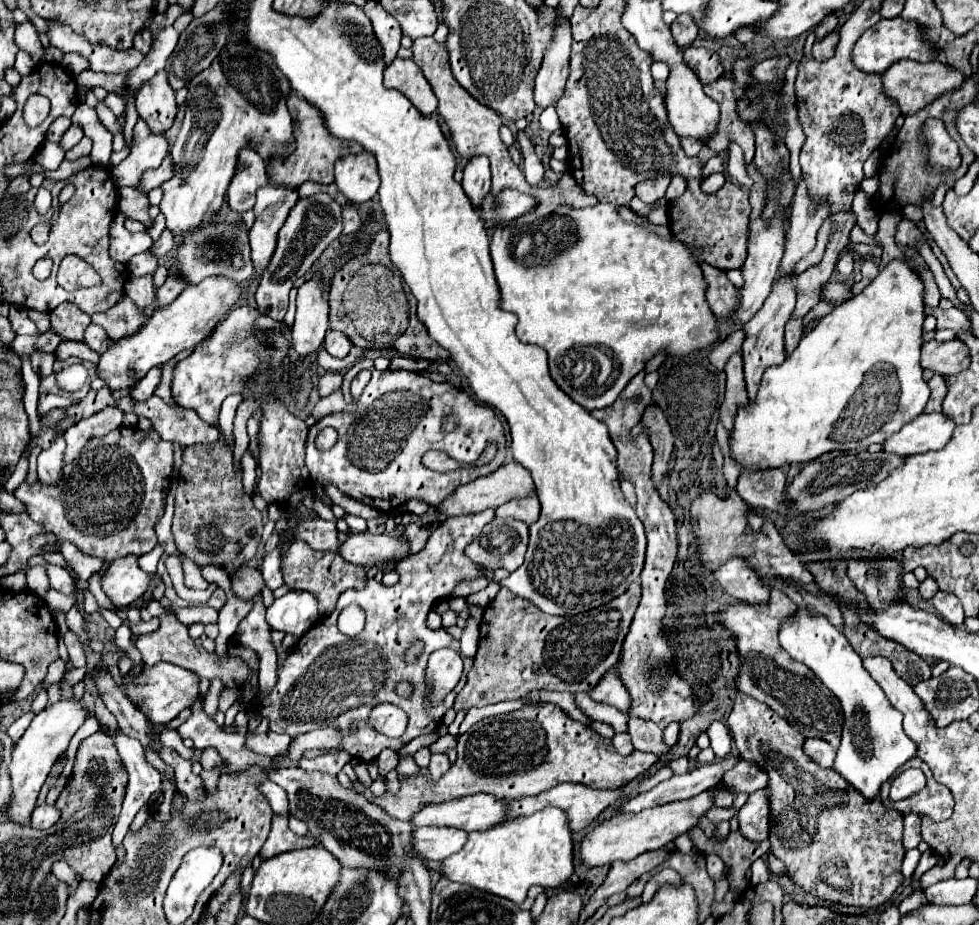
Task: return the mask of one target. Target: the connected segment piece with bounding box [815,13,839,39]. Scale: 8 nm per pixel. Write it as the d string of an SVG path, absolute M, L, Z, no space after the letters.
M833 13L827 15L827 19L823 19L823 21L815 27L815 35L817 35L817 39L823 39L823 37L829 35L831 31L835 31L837 23L839 23L839 19L837 19Z

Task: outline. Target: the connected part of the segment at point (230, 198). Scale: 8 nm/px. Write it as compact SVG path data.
M243 149L241 159L243 163L227 189L227 203L237 213L253 209L255 191L267 183L267 165L253 149Z

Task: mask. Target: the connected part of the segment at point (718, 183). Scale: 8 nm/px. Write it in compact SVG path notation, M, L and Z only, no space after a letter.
M713 173L707 179L703 179L701 189L703 189L703 193L715 193L723 187L723 183L725 183L725 175L723 173Z

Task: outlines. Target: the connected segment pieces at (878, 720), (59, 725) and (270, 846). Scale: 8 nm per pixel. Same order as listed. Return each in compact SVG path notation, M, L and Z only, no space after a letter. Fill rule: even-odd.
M797 609L797 613L783 623L779 641L793 659L803 661L821 679L821 683L839 697L845 711L845 725L833 769L867 799L875 797L895 769L915 757L917 745L905 735L901 713L891 707L883 689L865 671L861 657L851 649L845 635L831 627L827 617L809 615L805 609Z
M57 701L51 707L45 707L29 725L29 729L23 733L23 737L13 747L13 759L9 765L9 777L11 777L11 801L5 809L5 815L9 821L15 821L19 825L31 825L31 813L37 805L39 791L55 765L57 757L65 753L71 737L75 731L85 723L85 711L79 701Z
M273 815L271 833L269 833L265 845L261 847L259 855L261 855L261 859L269 859L269 857L275 857L279 853L287 853L287 851L303 849L303 847L313 847L313 845L315 845L313 837L307 837L307 835L299 837L299 835L289 831L285 815Z

